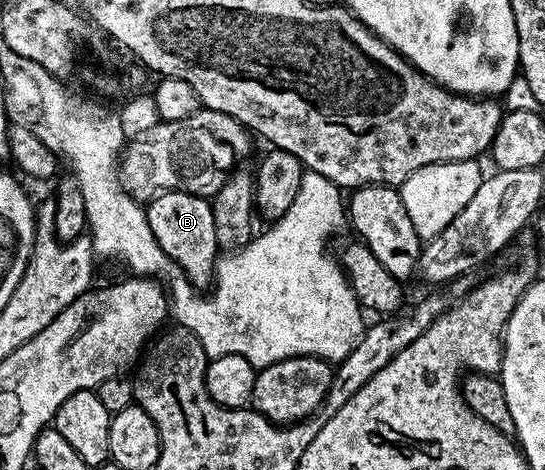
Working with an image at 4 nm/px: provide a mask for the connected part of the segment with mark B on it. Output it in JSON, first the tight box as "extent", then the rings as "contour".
{"extent":[146,190,218,287],"contour":[[[170,190],[151,199],[147,203],[146,213],[150,232],[154,232],[154,240],[158,240],[162,252],[166,252],[166,256],[176,265],[176,269],[192,283],[193,287],[211,287],[218,261],[211,201],[196,194]]]}

